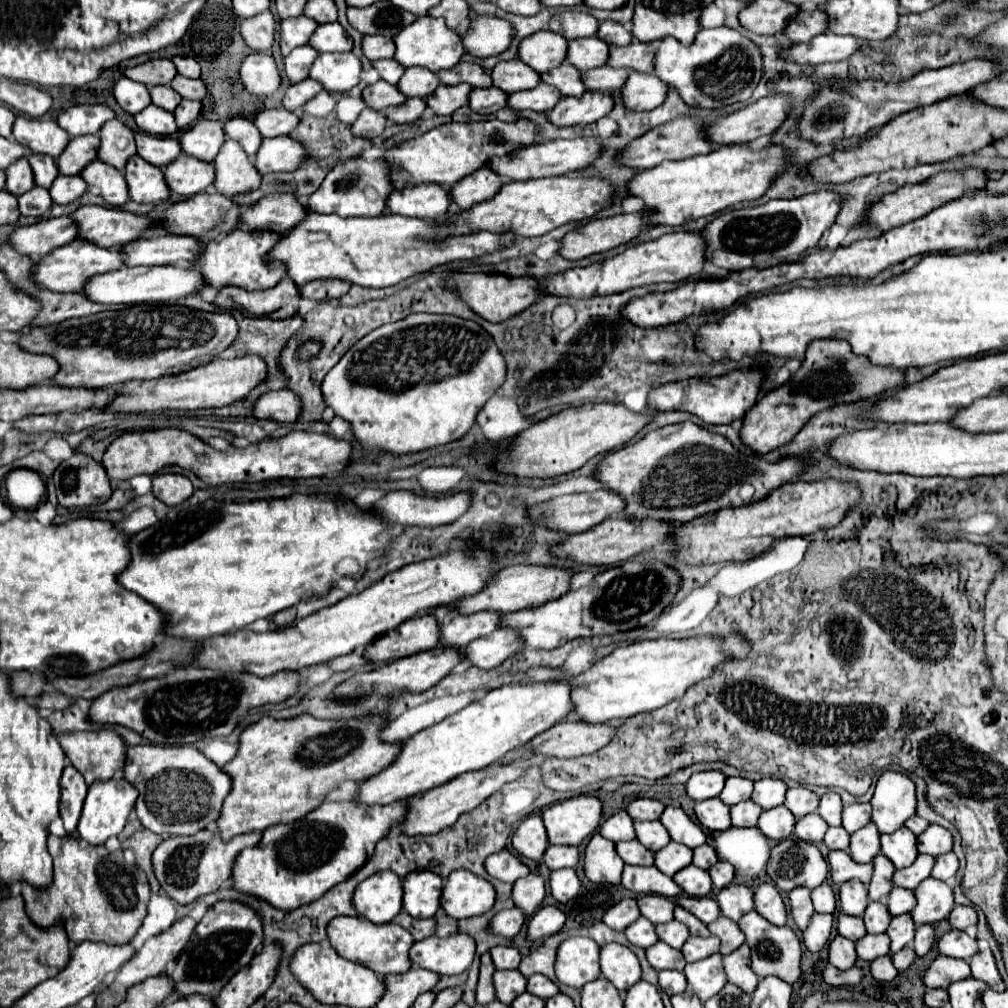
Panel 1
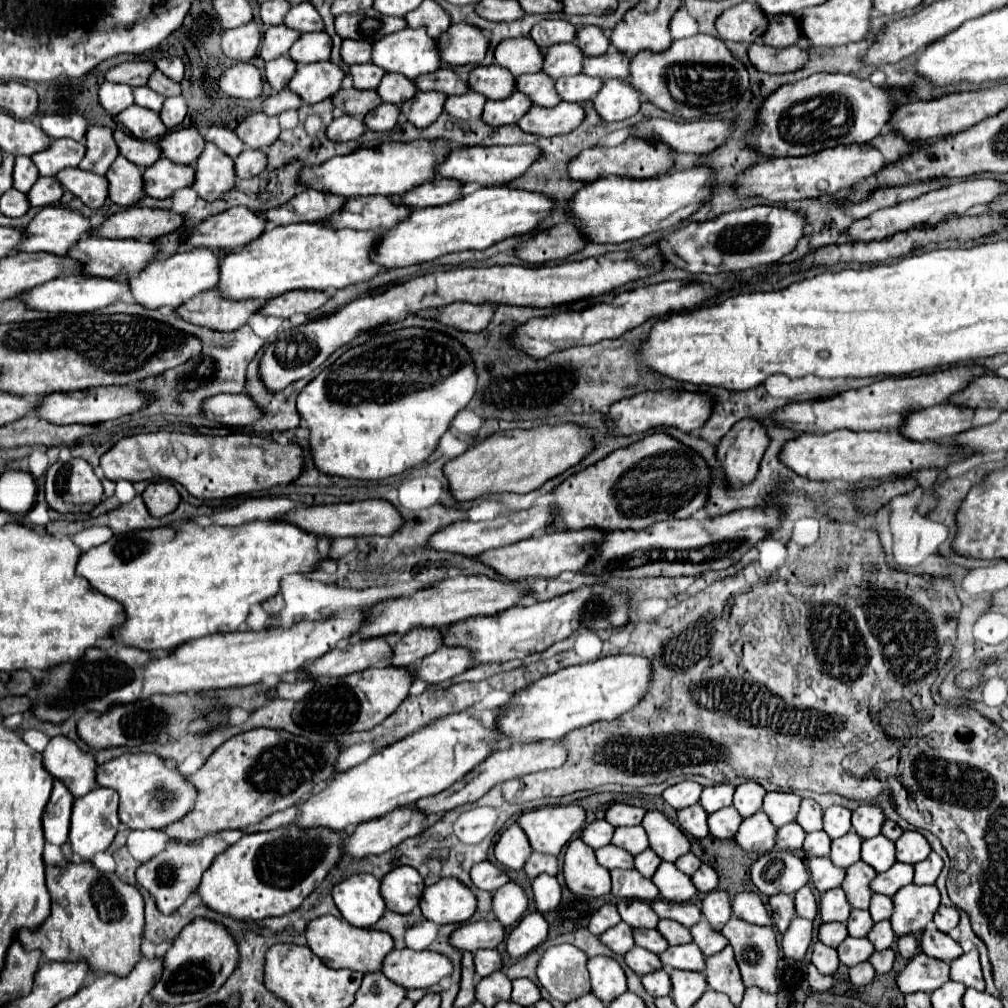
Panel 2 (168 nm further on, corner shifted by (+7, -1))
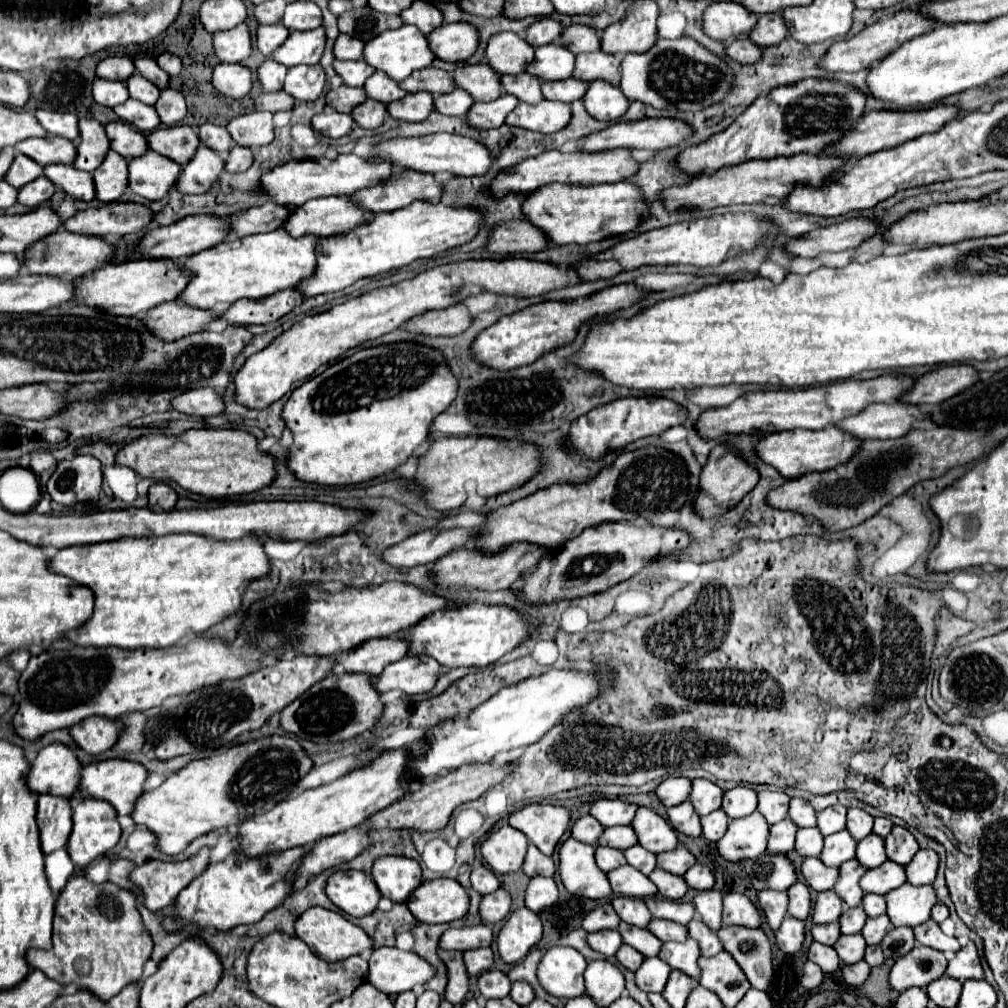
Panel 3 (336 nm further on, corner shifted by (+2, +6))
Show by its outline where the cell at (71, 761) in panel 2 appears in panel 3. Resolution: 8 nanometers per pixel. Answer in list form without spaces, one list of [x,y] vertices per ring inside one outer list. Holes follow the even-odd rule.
[[[50,744],[38,752],[26,784],[30,792],[70,798],[80,782],[82,766],[74,752],[64,744]]]

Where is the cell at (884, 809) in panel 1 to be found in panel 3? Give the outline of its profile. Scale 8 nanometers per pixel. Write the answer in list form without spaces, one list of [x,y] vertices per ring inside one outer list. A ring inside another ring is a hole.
[[[850,808],[848,816],[846,816],[846,830],[850,832],[850,836],[854,836],[854,840],[862,840],[864,836],[868,836],[872,832],[872,824],[874,818],[860,810],[860,808]]]

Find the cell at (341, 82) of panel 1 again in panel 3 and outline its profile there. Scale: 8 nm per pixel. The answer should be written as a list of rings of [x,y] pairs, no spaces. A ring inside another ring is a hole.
[[[320,64],[290,68],[284,80],[284,92],[296,100],[316,100],[326,84],[326,76]]]

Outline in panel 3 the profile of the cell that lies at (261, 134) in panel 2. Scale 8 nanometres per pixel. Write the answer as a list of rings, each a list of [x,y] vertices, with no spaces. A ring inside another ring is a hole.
[[[250,112],[236,116],[228,122],[226,130],[230,132],[232,140],[244,148],[260,148],[274,140],[272,128],[272,112]]]

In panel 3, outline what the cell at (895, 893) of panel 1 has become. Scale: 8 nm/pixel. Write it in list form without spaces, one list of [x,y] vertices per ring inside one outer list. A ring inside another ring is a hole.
[[[864,894],[862,908],[864,908],[864,912],[866,912],[870,918],[874,918],[874,916],[878,916],[878,914],[884,914],[884,912],[886,912],[884,896],[878,896],[878,894]]]

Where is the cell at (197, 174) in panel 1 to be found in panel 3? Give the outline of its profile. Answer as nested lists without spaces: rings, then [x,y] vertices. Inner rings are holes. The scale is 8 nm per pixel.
[[[148,150],[128,162],[128,188],[146,200],[162,200],[174,188],[180,170],[174,160]]]

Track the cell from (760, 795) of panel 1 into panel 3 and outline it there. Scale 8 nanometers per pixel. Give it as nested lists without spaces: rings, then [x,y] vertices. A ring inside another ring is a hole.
[[[736,786],[728,792],[724,792],[722,810],[728,818],[744,818],[756,810],[756,792],[750,786]]]

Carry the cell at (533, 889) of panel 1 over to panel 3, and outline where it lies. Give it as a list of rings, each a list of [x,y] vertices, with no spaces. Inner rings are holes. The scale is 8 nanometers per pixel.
[[[498,888],[494,894],[488,894],[480,902],[480,918],[484,924],[496,924],[510,914],[510,894]]]

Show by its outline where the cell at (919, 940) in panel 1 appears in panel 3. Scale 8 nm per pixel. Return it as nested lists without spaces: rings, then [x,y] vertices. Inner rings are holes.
[[[890,928],[880,942],[880,948],[886,958],[898,960],[900,956],[908,954],[914,948],[914,934],[912,928]]]

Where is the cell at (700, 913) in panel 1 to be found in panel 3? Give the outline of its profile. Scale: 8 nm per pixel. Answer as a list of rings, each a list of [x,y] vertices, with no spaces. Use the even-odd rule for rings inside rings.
[[[646,898],[644,900],[652,918],[664,918],[664,920],[672,920],[678,924],[688,924],[690,918],[694,916],[694,906],[692,904],[684,904],[684,902],[674,902],[674,900],[666,900],[666,898]]]

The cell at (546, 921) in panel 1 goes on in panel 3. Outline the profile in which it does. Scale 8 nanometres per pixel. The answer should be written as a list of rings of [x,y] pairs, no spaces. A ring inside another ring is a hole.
[[[518,908],[510,914],[506,924],[502,926],[496,944],[498,954],[506,964],[520,962],[532,946],[536,946],[542,938],[542,922],[538,914],[528,908]]]

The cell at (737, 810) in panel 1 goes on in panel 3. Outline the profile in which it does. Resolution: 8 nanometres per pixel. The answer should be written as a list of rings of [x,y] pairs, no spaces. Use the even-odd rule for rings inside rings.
[[[716,810],[710,816],[704,816],[700,820],[700,824],[702,824],[702,836],[708,842],[718,842],[724,836],[724,832],[726,832],[728,822],[730,822],[730,818],[722,810]]]

